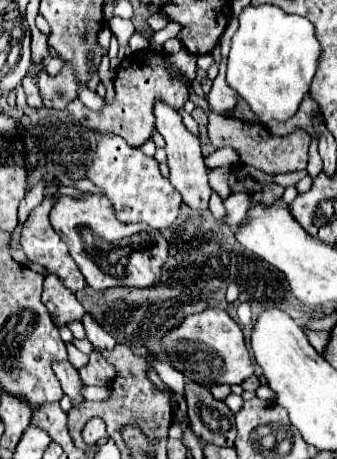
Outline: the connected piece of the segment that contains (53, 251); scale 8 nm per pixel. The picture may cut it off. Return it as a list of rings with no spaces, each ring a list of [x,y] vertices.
[[[46,198],[40,206],[36,206],[28,220],[24,222],[24,232],[20,236],[20,244],[24,254],[46,268],[50,272],[60,272],[60,280],[72,290],[84,288],[84,276],[76,268],[76,262],[70,258],[66,244],[60,240],[60,236],[52,230],[46,214],[52,208],[52,198]]]

